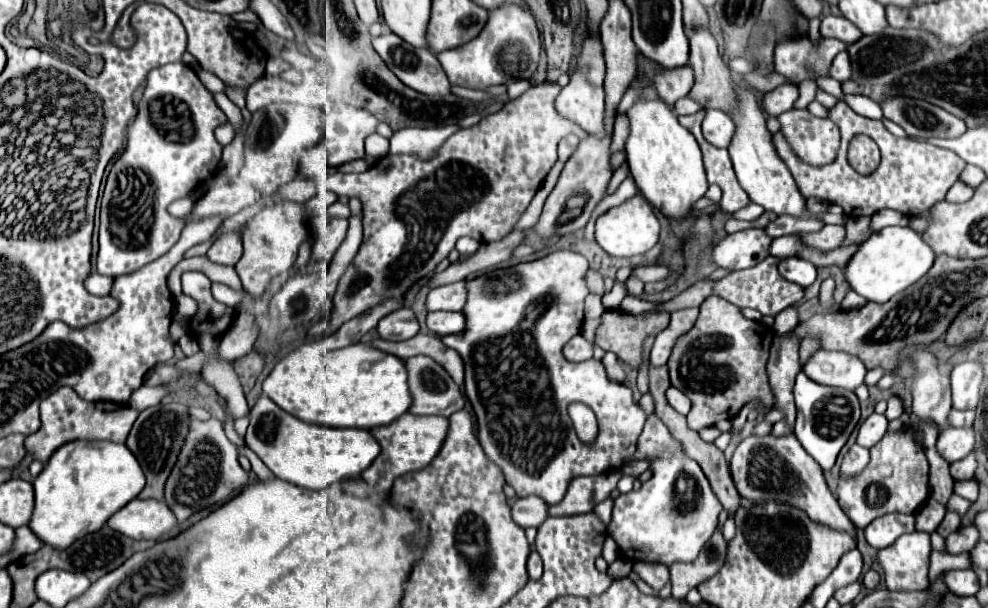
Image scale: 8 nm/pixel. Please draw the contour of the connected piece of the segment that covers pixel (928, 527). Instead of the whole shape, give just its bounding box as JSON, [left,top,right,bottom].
[915,499,945,533]

